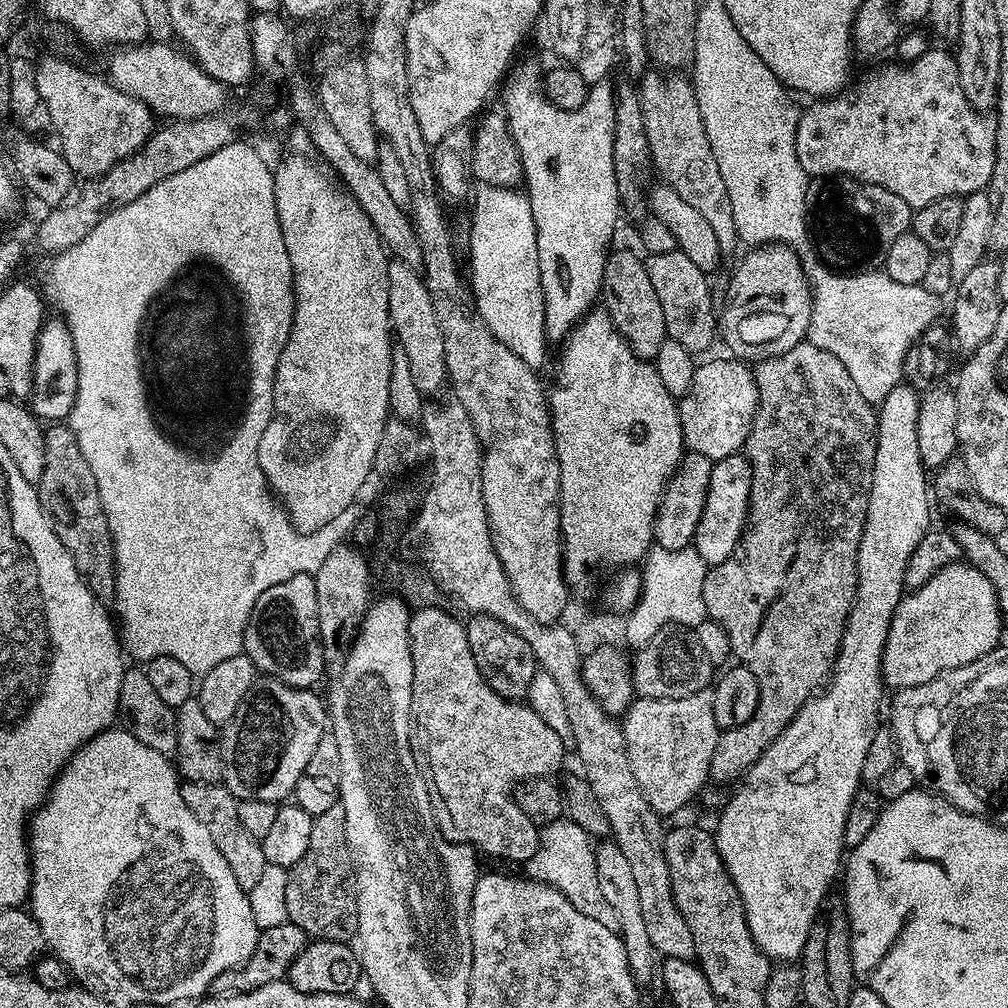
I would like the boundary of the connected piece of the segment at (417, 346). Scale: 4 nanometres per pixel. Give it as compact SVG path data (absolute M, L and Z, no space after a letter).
M395 258L388 261L388 322L394 333L395 343L406 350L406 362L410 362L410 374L420 393L440 392L446 388L446 350L442 326L438 326L434 302L430 302L430 290L426 290L426 282L417 269L406 266L406 262Z

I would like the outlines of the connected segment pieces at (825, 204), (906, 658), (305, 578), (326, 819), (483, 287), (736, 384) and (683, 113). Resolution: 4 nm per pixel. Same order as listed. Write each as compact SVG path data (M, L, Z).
M847 178L813 179L808 186L806 206L810 240L816 255L829 268L841 274L867 274L879 269L886 258L886 250L890 250L894 238L911 229L914 211L902 198L898 198L898 194L886 190L886 186L863 184L860 180Z
M967 562L944 567L920 588L907 593L891 620L886 646L883 648L881 675L885 685L894 690L924 685L950 669L968 665L972 661L995 651L999 647L1004 614L997 602L993 584L981 571Z
M294 574L278 586L270 586L248 619L244 631L244 652L265 677L281 680L295 688L312 688L326 672L324 646L320 639L316 581L309 574Z
M340 803L330 806L330 810L324 811L323 814L312 817L310 843L306 845L306 854L302 854L302 858L298 858L293 868L288 869L286 910L291 923L302 926L302 930L308 933L309 937L317 940L348 942L356 936L358 930L356 882L350 846L346 842L346 810Z
M484 186L479 190L472 218L470 259L470 283L476 294L476 308L498 342L514 350L526 366L543 369L550 344L544 335L544 295L530 202L523 191L513 188Z
M727 359L701 363L694 374L694 382L690 382L690 390L678 400L685 449L714 462L737 455L747 445L760 401L755 371L747 368L743 359Z
M648 70L638 80L638 103L651 167L657 168L665 176L662 177L667 185L677 191L683 201L694 206L702 218L706 218L706 223L714 229L714 238L718 238L721 253L728 254L738 244L734 209L730 206L730 194L726 194L726 182L722 182L722 173L718 170L718 158L714 158L714 150L710 150L706 126L702 126L696 92L687 79L660 72Z

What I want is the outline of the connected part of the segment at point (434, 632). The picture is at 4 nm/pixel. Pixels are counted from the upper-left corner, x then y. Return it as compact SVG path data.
M440 606L417 608L408 618L410 622L410 642L412 643L412 665L414 666L412 718L415 731L418 733L418 756L422 761L424 778L428 781L428 792L432 795L432 809L442 834L452 843L468 844L471 848L475 848L477 853L484 855L485 852L486 855L497 856L500 860L525 862L535 854L536 848L539 846L541 829L530 818L526 818L526 814L522 814L514 793L517 791L518 785L523 781L548 778L556 774L552 772L558 771L560 763L564 760L566 742L558 734L554 734L554 730L550 730L550 726L546 726L546 722L542 722L542 718L538 718L538 714L534 714L534 710L529 708L527 703L507 700L505 696L500 696L489 686L486 678L482 678L482 674L474 662L474 654L470 650L470 642L466 638L465 625L461 621L459 624L450 613L443 612L442 608Z

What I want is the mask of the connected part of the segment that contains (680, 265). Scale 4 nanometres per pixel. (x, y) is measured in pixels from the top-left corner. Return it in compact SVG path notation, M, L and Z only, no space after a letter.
M678 250L670 254L648 256L646 263L650 282L658 294L658 302L662 302L662 314L666 314L668 339L686 346L686 350L693 354L706 351L718 340L718 308L712 305L709 277Z

